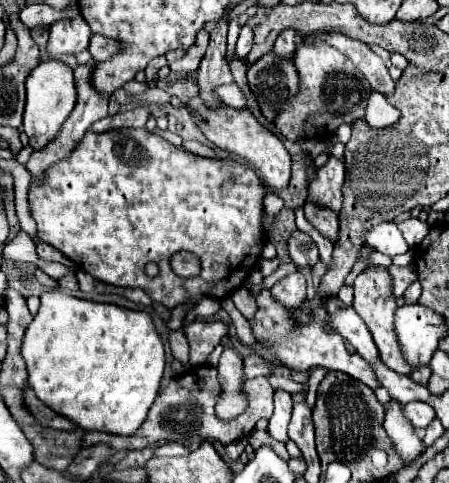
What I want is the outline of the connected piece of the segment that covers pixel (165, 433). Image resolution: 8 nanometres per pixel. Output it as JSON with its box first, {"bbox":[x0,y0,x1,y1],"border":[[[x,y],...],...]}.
{"bbox":[84,365,274,451],"border":[[[204,365],[202,367],[192,367],[190,371],[178,375],[176,379],[172,379],[170,385],[158,395],[158,399],[150,407],[150,413],[148,413],[144,425],[140,425],[140,429],[134,435],[124,437],[124,435],[88,431],[88,435],[84,435],[84,447],[94,445],[94,443],[108,443],[108,445],[114,447],[114,451],[142,449],[142,447],[148,447],[148,445],[152,445],[156,441],[172,441],[172,437],[184,439],[186,431],[198,431],[202,437],[212,437],[212,439],[220,441],[222,445],[230,445],[236,439],[246,437],[246,433],[254,429],[254,425],[256,425],[256,421],[260,417],[270,419],[272,409],[274,409],[274,405],[272,405],[274,391],[272,391],[266,377],[250,379],[244,385],[244,397],[248,401],[248,407],[246,407],[246,411],[242,415],[238,415],[238,417],[234,417],[230,421],[222,421],[216,415],[216,401],[220,397],[220,391],[222,391],[222,385],[220,385],[220,381],[216,377],[214,367],[204,367]]]}

